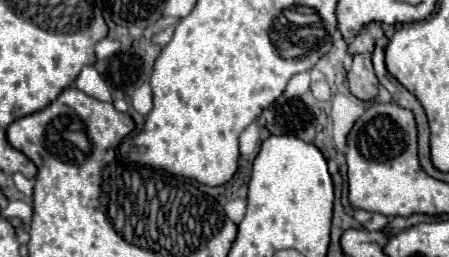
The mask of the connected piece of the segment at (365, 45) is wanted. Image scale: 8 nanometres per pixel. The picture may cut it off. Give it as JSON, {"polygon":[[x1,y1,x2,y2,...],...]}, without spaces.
{"polygon":[[363,26,361,28,361,32,355,36,355,40,349,44,349,52,351,54,361,54,361,52,371,52,373,50,373,44,375,44,375,40,373,40,373,36,369,34,369,30,367,30,367,26]]}

